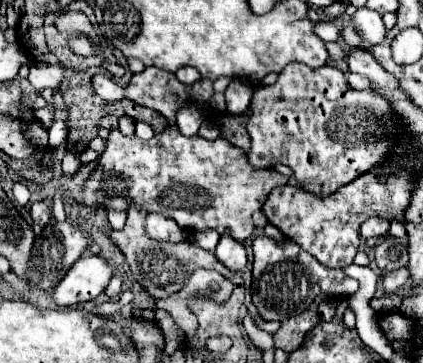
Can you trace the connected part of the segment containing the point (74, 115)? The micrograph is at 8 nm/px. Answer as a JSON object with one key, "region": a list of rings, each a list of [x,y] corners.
{"region":[[[64,71],[64,81],[60,83],[60,87],[58,87],[58,91],[62,93],[62,97],[64,97],[64,103],[66,103],[66,113],[68,113],[68,119],[66,119],[66,125],[68,125],[68,145],[66,145],[66,149],[68,151],[72,151],[72,153],[82,153],[86,147],[88,147],[88,143],[90,143],[90,139],[96,135],[96,129],[98,129],[98,121],[102,119],[102,117],[106,117],[106,115],[116,115],[116,117],[122,117],[122,115],[126,115],[126,117],[130,117],[130,119],[134,119],[134,121],[144,121],[144,123],[148,123],[152,129],[154,129],[154,133],[160,133],[168,123],[166,123],[166,119],[158,113],[158,111],[154,111],[154,109],[146,109],[146,107],[142,107],[142,105],[138,105],[138,103],[134,103],[134,101],[130,101],[130,99],[120,99],[120,101],[114,101],[114,103],[108,103],[108,101],[102,101],[100,97],[96,97],[94,95],[94,89],[92,89],[92,75],[90,73],[76,73],[76,71]]]}

